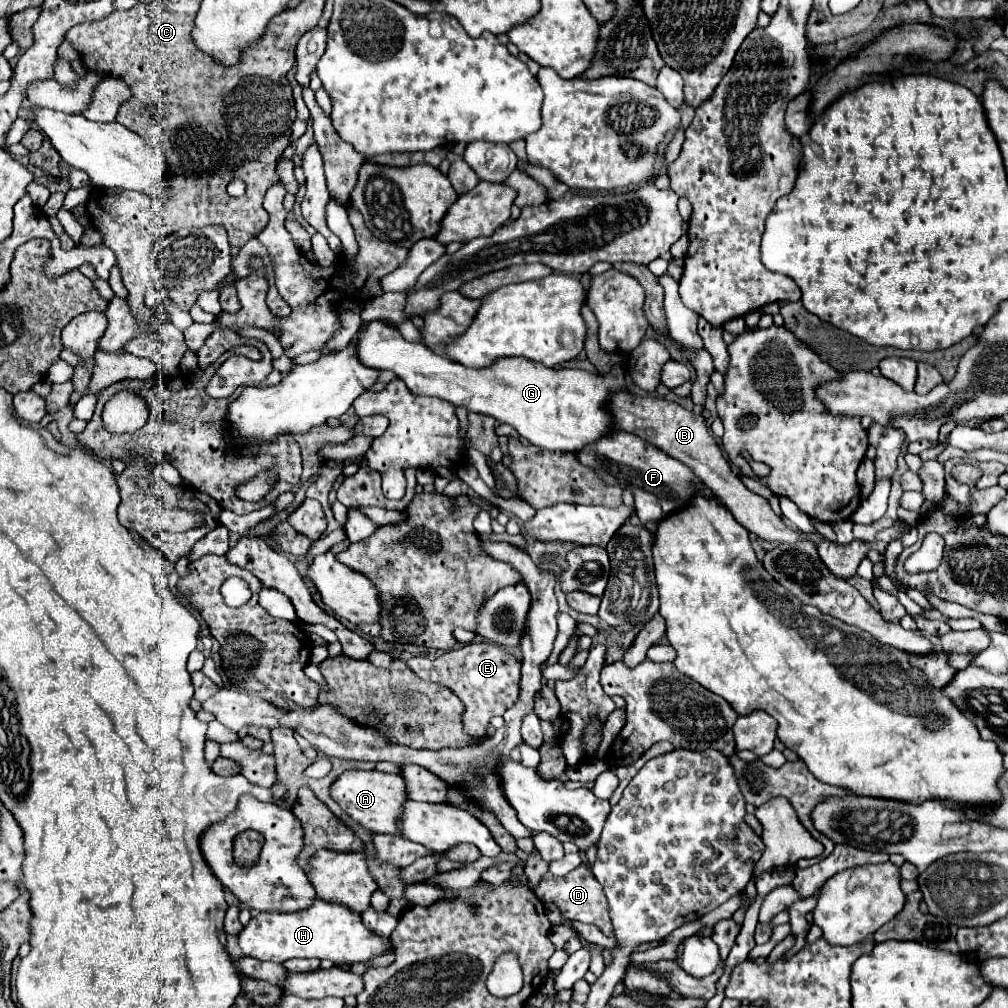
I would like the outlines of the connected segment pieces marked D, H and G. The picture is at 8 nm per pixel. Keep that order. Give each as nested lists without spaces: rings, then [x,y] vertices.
[[[581,864],[575,870],[571,870],[567,876],[553,876],[553,874],[545,874],[539,882],[539,888],[535,888],[535,896],[539,896],[541,902],[553,902],[561,908],[565,920],[579,920],[585,924],[595,924],[599,930],[603,930],[605,936],[611,936],[613,928],[611,928],[611,918],[609,918],[609,906],[603,894],[601,884],[597,884],[595,876],[591,874],[591,870]]]
[[[317,900],[317,904],[313,904],[313,908],[305,912],[261,912],[253,916],[247,926],[241,928],[237,938],[245,956],[257,960],[271,960],[277,964],[283,964],[291,958],[327,958],[335,964],[365,962],[393,946],[389,938],[373,936],[373,932],[369,932],[361,924],[361,916],[353,910],[345,908],[343,904],[325,904],[323,900]]]
[[[381,320],[367,322],[365,326],[359,328],[357,338],[353,340],[357,358],[361,360],[363,366],[375,368],[375,370],[391,370],[399,380],[407,384],[407,388],[417,394],[417,396],[433,396],[441,398],[447,402],[453,402],[455,406],[461,406],[469,412],[477,414],[487,414],[493,416],[495,420],[513,426],[521,438],[529,440],[531,444],[547,450],[565,450],[565,452],[575,452],[577,448],[591,444],[595,438],[605,436],[613,428],[613,420],[605,410],[605,402],[609,396],[617,390],[625,390],[625,380],[623,378],[613,378],[613,376],[597,376],[589,374],[585,370],[565,370],[565,368],[545,368],[541,364],[535,364],[525,358],[497,358],[491,366],[487,368],[469,368],[463,364],[457,364],[449,358],[443,358],[429,350],[423,344],[409,342],[401,336],[397,328],[391,324],[383,324]]]

